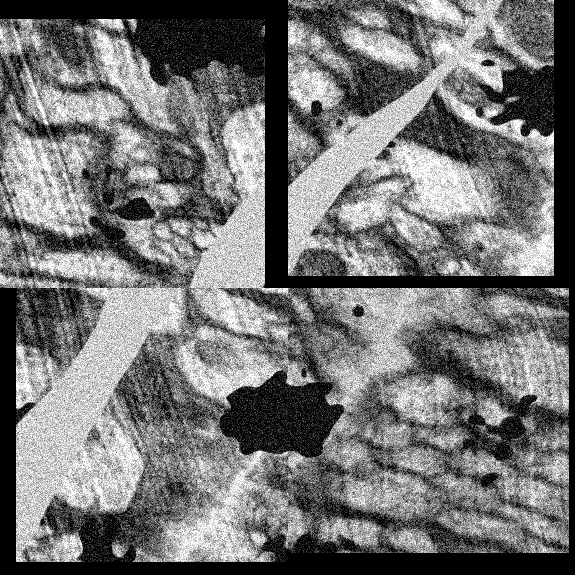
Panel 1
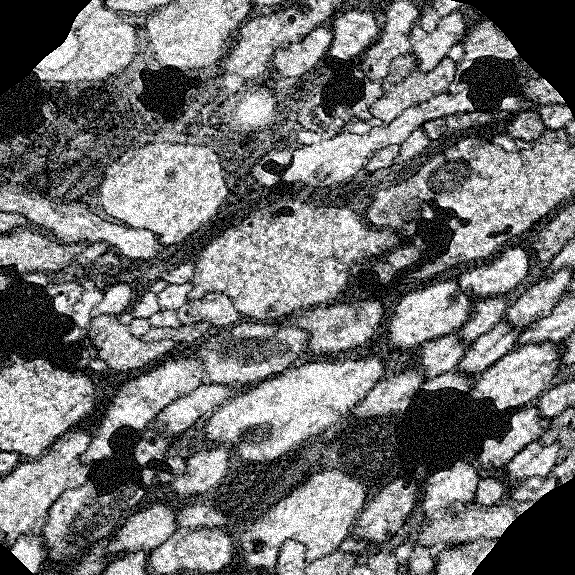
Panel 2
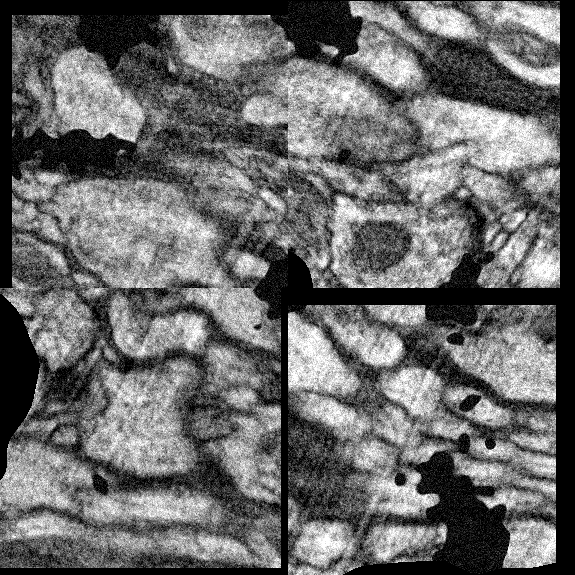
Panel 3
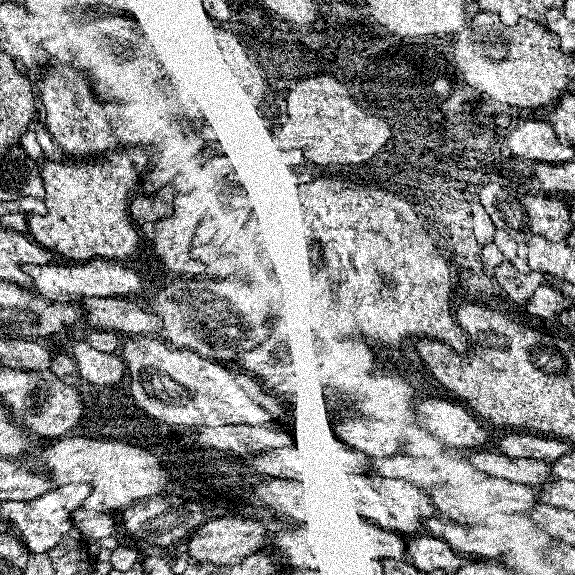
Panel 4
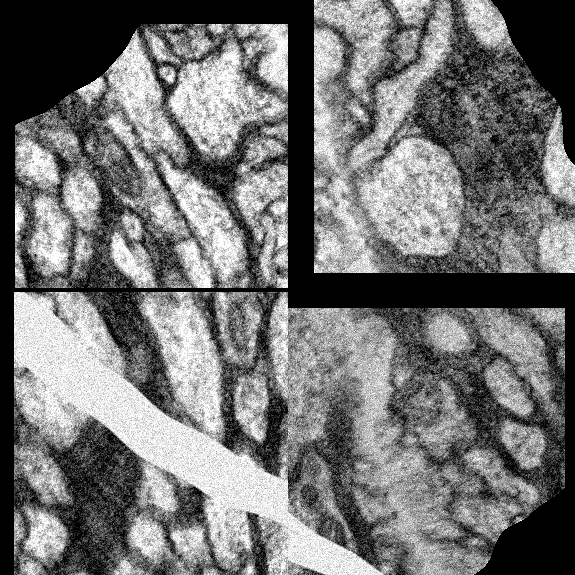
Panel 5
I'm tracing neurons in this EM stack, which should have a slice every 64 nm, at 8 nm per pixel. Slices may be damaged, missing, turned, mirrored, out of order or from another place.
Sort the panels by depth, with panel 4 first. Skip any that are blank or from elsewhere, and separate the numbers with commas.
4, 3, 1, 2, 5

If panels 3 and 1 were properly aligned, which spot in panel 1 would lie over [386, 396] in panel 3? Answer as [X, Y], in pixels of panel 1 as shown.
[376, 400]

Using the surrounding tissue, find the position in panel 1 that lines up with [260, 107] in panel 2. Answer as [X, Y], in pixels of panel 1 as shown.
[209, 474]

